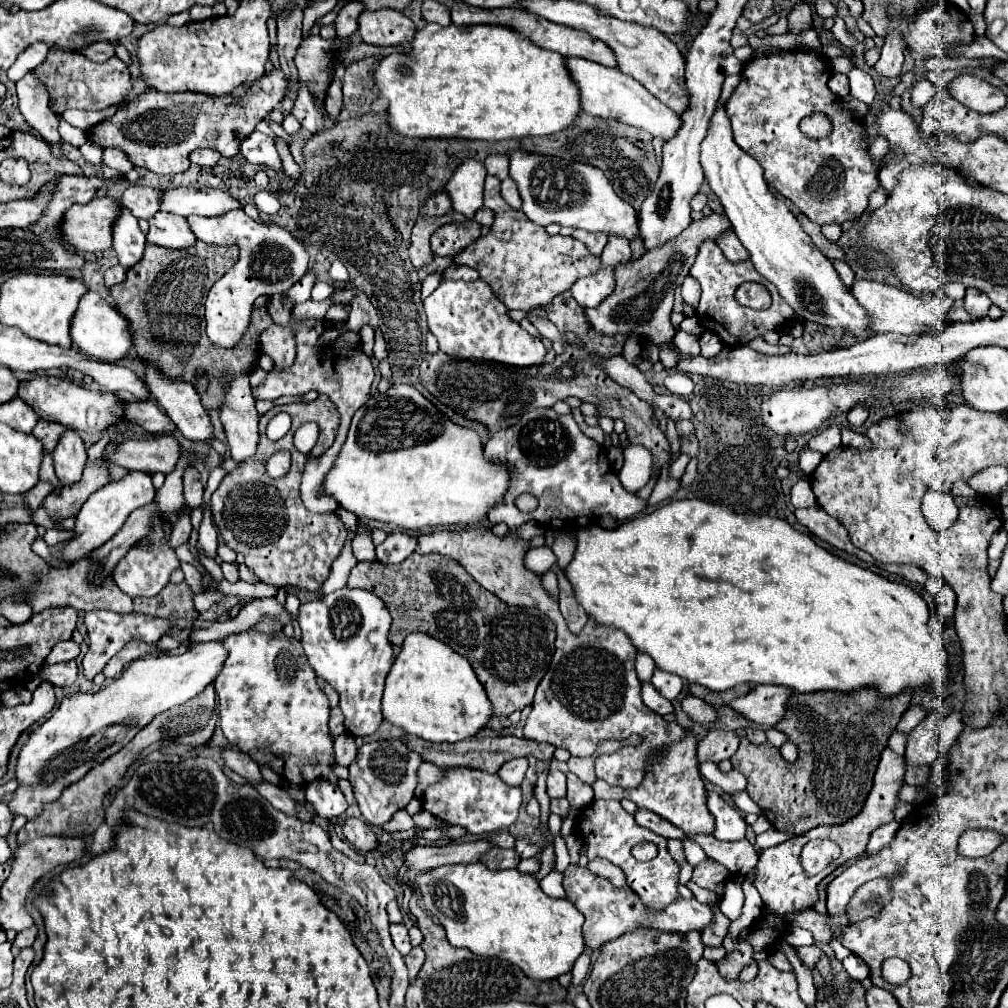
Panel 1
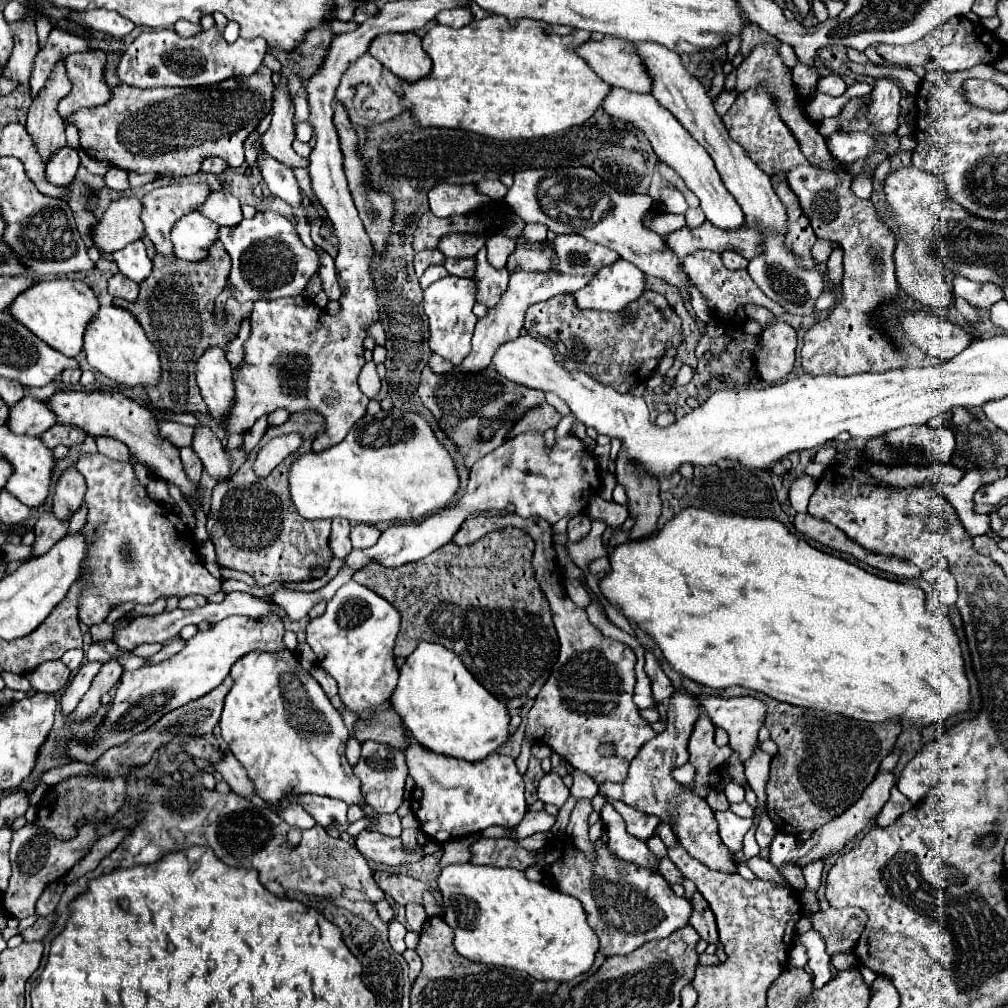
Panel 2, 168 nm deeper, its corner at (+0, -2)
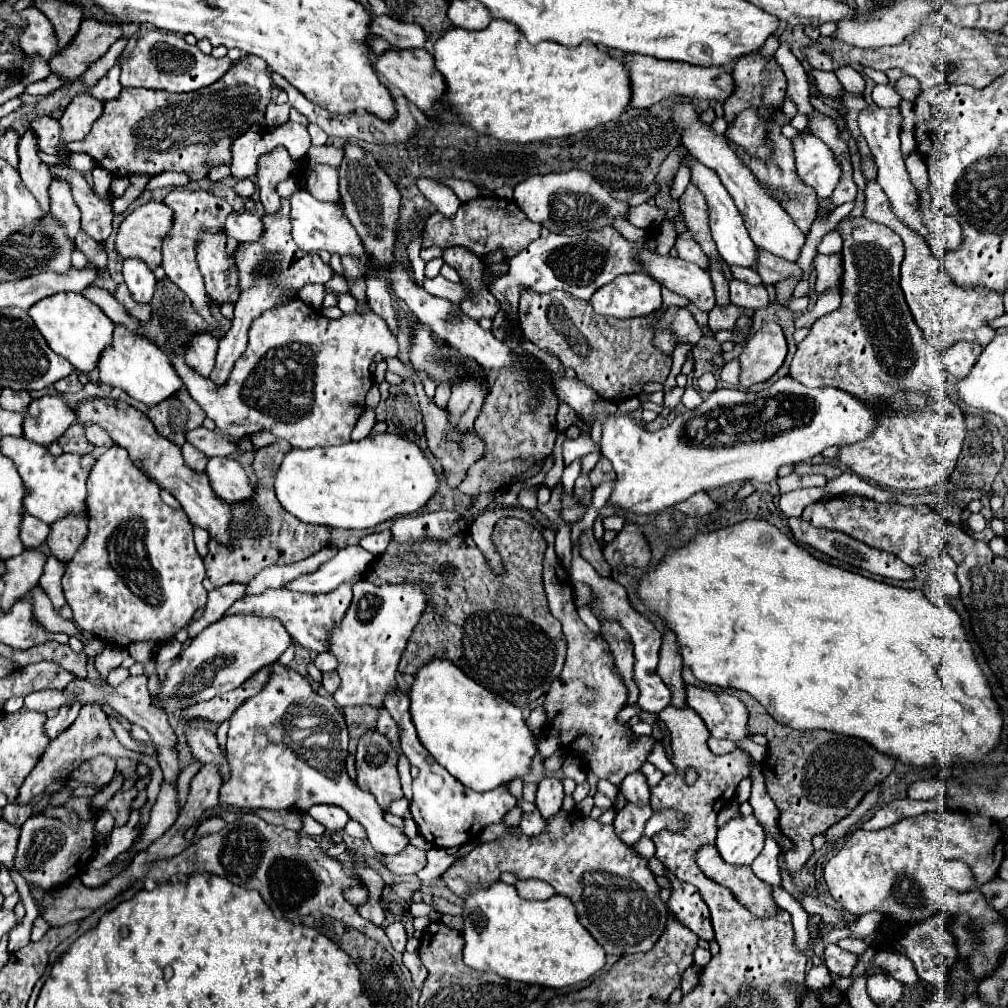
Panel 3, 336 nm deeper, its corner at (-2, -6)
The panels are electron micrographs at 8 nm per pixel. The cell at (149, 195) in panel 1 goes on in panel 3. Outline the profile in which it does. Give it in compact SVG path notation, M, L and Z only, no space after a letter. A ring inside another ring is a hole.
M171 191L165 201L165 205L169 205L175 211L175 221L173 221L173 231L171 235L163 241L163 269L167 273L167 277L191 299L195 311L199 311L199 315L203 315L203 319L207 319L211 323L211 329L219 331L219 323L215 323L215 319L211 319L211 309L209 309L209 297L205 293L205 285L203 285L203 277L199 275L199 267L195 261L195 247L199 243L199 239L203 237L203 231L211 231L211 233L221 233L225 227L225 219L227 215L233 211L233 207L221 199L215 197L211 193L205 191Z

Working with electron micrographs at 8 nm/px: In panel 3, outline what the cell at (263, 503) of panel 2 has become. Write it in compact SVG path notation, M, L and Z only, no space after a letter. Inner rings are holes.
M279 439L275 445L259 449L255 453L255 463L253 469L261 479L261 487L257 487L255 497L251 501L231 505L233 513L233 523L231 523L231 535L233 535L233 545L235 547L223 547L217 541L209 541L209 555L203 559L207 575L203 579L203 587L207 591L213 591L221 585L227 583L243 583L247 585L259 571L271 565L289 565L301 559L311 557L319 549L323 549L329 541L329 529L323 525L305 525L297 521L291 513L287 513L273 491L273 469L277 467L287 453L291 445L283 439Z

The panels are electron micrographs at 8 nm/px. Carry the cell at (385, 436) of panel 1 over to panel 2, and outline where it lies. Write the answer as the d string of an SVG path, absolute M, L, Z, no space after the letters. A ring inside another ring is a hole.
M391 407L377 415L363 415L349 435L335 447L323 453L301 455L289 471L289 493L291 499L305 519L333 519L343 517L353 523L375 525L381 521L421 521L453 503L459 491L459 473L447 447L435 437L431 425L423 415Z

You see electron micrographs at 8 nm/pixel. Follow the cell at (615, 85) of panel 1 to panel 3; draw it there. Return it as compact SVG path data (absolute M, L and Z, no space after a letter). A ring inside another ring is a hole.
M695 159L695 163L691 163L691 181L703 191L705 199L707 199L707 205L709 205L709 227L711 227L711 235L713 235L713 241L717 243L717 251L719 255L723 257L725 263L729 265L739 265L739 267L747 267L747 269L753 269L757 265L757 255L759 255L759 249L757 245L753 243L753 239L749 237L745 225L743 225L743 217L741 213L737 211L731 195L727 193L727 189L723 187L723 183L717 179L715 171L707 169L703 163L699 163Z

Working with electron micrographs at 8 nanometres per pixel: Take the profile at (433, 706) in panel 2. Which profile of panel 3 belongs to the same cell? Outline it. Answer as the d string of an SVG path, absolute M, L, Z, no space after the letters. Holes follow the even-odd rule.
M433 659L421 667L409 697L419 741L465 787L491 791L531 771L537 745L521 709L477 685L451 661Z

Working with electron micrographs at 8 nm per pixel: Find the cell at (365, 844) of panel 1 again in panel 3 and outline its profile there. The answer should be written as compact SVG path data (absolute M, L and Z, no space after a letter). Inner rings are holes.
M407 845L407 849L401 851L399 855L383 857L383 865L395 875L415 875L427 865L427 859L425 859L425 851Z

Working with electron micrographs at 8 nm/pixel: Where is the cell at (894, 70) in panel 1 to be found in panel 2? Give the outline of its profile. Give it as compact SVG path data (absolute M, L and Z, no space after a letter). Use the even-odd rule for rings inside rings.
M881 77L875 81L871 95L873 99L869 103L869 121L879 135L891 135L899 127L899 87L893 79Z

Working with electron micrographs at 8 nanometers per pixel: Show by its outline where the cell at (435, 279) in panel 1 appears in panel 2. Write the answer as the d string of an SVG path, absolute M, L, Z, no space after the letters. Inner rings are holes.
M431 265L431 267L423 273L423 277L419 279L419 283L421 283L423 289L427 289L431 283L435 283L435 281L447 277L447 275L449 275L449 273L443 269L443 265Z

